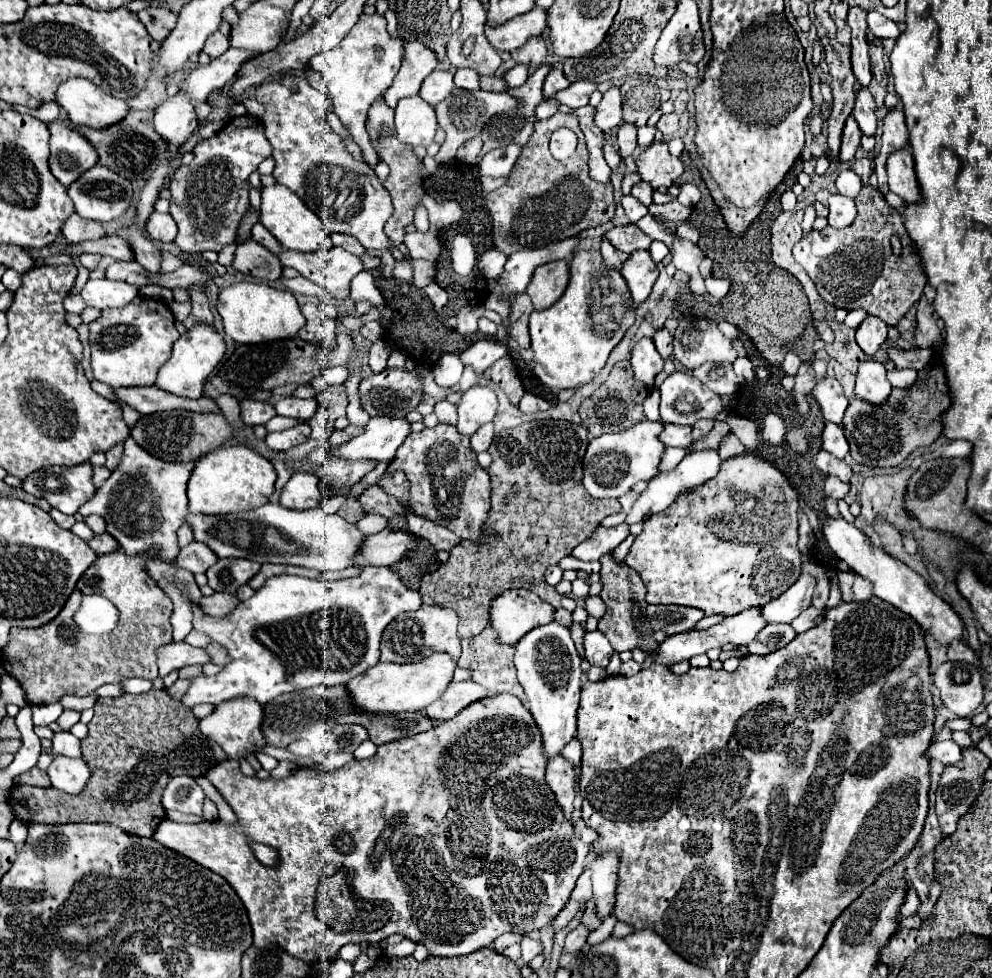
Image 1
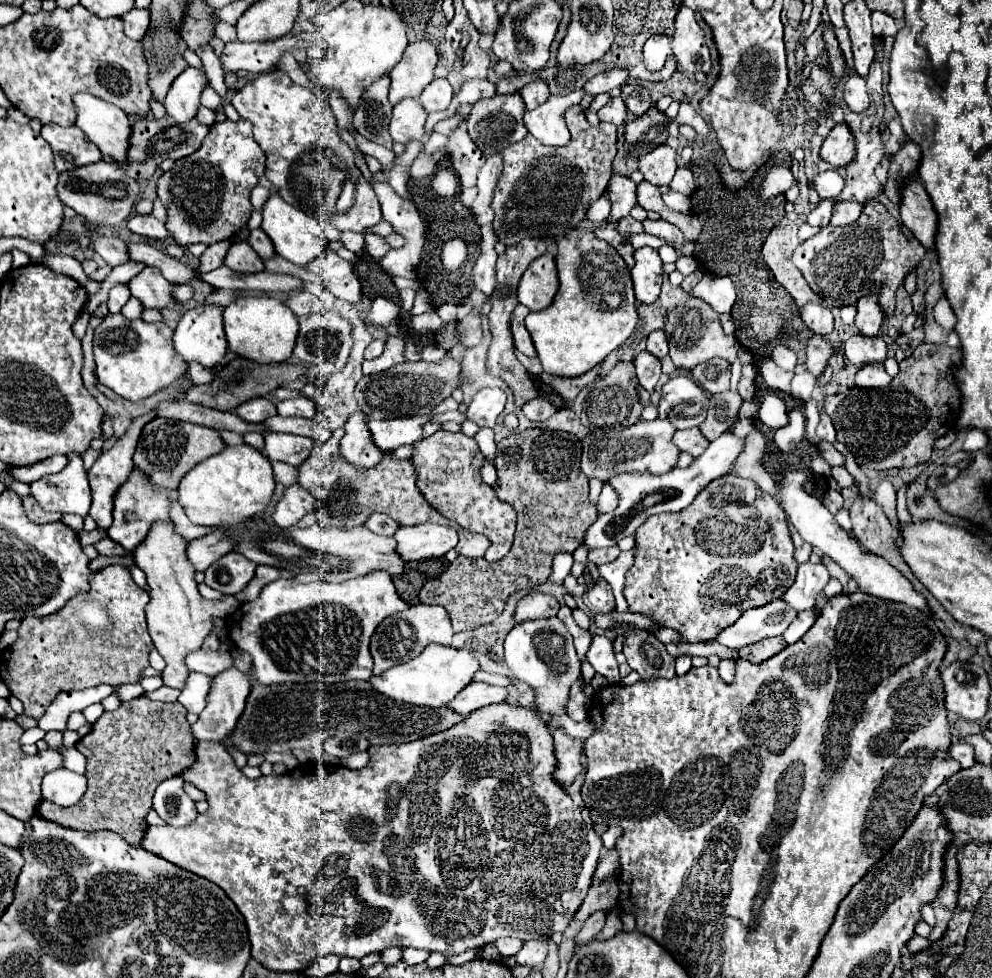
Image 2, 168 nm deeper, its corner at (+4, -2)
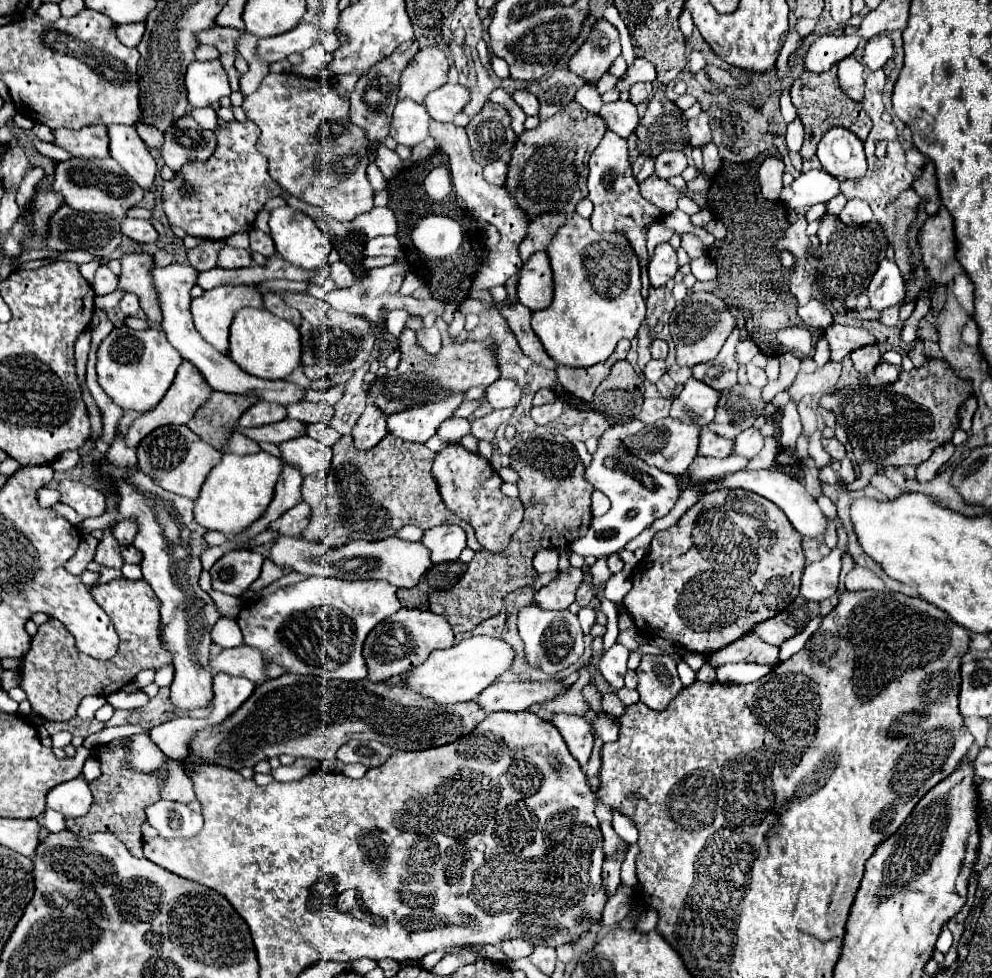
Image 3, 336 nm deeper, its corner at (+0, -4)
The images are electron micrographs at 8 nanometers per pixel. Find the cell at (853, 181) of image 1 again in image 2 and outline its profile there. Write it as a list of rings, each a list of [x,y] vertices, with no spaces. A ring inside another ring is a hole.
[[[825,171],[825,173],[817,175],[811,181],[811,185],[815,187],[815,191],[819,193],[821,199],[837,199],[837,195],[845,187],[845,179],[837,171]]]

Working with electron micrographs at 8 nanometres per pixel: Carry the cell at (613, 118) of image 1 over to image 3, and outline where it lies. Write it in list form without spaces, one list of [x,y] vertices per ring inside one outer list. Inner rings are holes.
[[[613,101],[613,103],[603,103],[599,115],[607,121],[607,127],[611,131],[615,131],[619,137],[629,137],[637,123],[639,123],[639,115],[637,109],[631,101]]]

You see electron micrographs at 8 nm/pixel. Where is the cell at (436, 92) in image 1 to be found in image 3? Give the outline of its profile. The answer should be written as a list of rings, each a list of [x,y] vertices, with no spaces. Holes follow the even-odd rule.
[[[447,83],[435,91],[431,91],[425,99],[425,107],[435,121],[451,123],[457,113],[469,103],[471,93],[459,83]]]

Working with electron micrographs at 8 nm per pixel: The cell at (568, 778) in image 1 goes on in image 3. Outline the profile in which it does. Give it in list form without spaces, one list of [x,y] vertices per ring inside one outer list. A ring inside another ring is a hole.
[[[557,713],[549,719],[559,733],[563,735],[569,753],[581,763],[581,767],[587,765],[591,749],[593,749],[593,727],[579,715],[567,715],[567,713]]]

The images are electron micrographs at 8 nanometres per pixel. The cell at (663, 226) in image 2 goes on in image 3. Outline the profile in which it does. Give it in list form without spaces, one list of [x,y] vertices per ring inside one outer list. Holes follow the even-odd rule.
[[[689,233],[683,235],[681,247],[683,247],[691,257],[701,257],[701,255],[705,255],[705,251],[707,251],[705,245],[701,243],[701,239],[699,239],[697,235],[689,235]]]

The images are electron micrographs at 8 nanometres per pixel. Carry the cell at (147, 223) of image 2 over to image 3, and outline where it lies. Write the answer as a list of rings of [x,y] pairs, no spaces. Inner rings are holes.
[[[125,217],[121,221],[121,231],[123,231],[123,235],[127,235],[129,239],[139,241],[139,243],[153,243],[153,241],[159,239],[155,227],[147,219],[129,219],[129,217]]]

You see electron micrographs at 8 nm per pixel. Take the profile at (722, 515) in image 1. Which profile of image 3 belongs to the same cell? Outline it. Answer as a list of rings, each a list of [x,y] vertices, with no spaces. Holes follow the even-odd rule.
[[[721,489],[715,493],[703,495],[673,527],[655,533],[655,537],[651,541],[651,555],[645,557],[643,561],[639,561],[639,565],[635,567],[633,589],[625,595],[623,605],[625,605],[627,613],[633,617],[633,623],[639,629],[639,633],[643,633],[647,637],[663,637],[663,639],[669,639],[675,645],[681,645],[693,653],[709,655],[709,653],[719,651],[721,647],[733,643],[735,639],[749,635],[757,623],[781,613],[799,595],[799,577],[803,575],[803,569],[805,569],[805,557],[803,557],[803,549],[801,549],[801,535],[797,535],[797,531],[793,531],[793,525],[789,523],[789,519],[785,519],[785,513],[777,505],[773,505],[771,501],[767,501],[761,495],[755,495],[751,491]]]

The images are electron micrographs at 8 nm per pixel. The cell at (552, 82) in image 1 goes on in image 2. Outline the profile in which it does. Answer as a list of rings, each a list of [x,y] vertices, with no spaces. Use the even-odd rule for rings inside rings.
[[[535,79],[535,81],[531,81],[529,85],[525,85],[525,87],[521,89],[521,95],[523,95],[525,107],[527,107],[527,109],[535,109],[535,107],[539,107],[541,103],[547,101],[547,97],[549,97],[549,87],[545,85],[545,81]]]

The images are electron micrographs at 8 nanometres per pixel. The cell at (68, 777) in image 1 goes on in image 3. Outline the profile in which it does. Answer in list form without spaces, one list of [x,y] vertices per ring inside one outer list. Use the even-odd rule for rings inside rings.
[[[81,777],[53,787],[47,795],[47,807],[63,813],[65,817],[83,817],[89,811],[91,801],[89,785]]]

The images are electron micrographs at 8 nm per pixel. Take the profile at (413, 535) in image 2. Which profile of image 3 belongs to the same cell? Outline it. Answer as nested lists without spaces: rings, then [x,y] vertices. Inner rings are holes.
[[[439,525],[427,529],[421,543],[431,551],[433,563],[457,561],[461,551],[467,547],[465,531],[459,525]]]

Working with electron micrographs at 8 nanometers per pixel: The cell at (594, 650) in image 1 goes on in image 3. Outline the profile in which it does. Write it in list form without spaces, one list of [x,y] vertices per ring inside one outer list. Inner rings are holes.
[[[613,645],[605,657],[599,663],[599,671],[609,681],[611,687],[621,689],[623,687],[623,677],[627,673],[627,659],[629,659],[629,649],[623,645]]]

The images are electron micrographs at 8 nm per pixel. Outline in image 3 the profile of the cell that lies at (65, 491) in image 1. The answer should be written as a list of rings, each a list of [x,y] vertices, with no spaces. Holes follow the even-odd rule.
[[[65,479],[61,481],[59,491],[63,495],[63,503],[83,517],[97,517],[105,513],[105,497],[93,491],[93,487],[85,487],[81,481]]]

